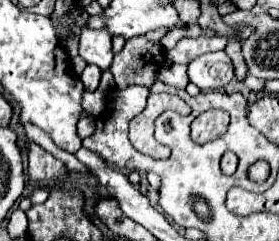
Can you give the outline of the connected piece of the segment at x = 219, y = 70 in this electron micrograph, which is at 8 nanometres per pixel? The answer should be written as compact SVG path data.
M215 51L215 53L205 53L205 55L195 57L189 63L187 75L191 83L195 83L201 91L225 87L235 77L233 63L225 51Z

